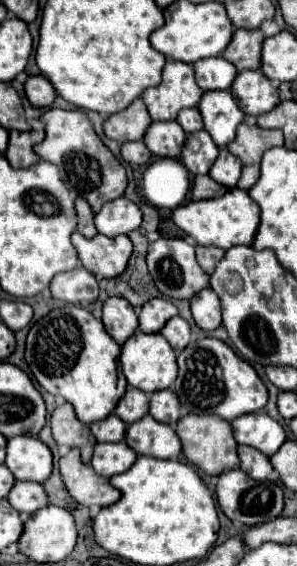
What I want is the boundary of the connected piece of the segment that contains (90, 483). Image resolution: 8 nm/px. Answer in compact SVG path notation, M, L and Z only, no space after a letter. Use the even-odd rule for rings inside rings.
M71 449L61 457L59 467L69 495L85 507L107 507L121 497L121 491L115 489L107 477L97 475L91 465L81 461L79 449Z

